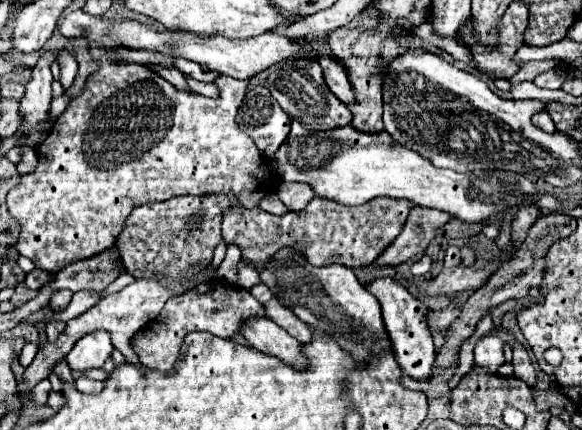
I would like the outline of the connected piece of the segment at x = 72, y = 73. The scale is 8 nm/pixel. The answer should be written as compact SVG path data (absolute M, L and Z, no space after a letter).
M62 50L58 56L58 64L60 64L60 84L64 90L68 90L78 74L78 62L68 50Z

